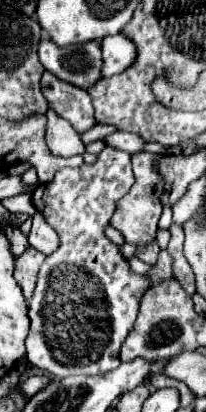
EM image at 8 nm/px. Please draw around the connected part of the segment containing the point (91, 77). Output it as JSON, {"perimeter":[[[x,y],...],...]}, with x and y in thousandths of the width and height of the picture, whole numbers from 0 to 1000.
{"perimeter":[[[199,97],[189,146],[218,170],[383,214],[442,214],[471,194],[490,194],[500,131],[481,102],[413,102],[286,117],[248,97]]]}

